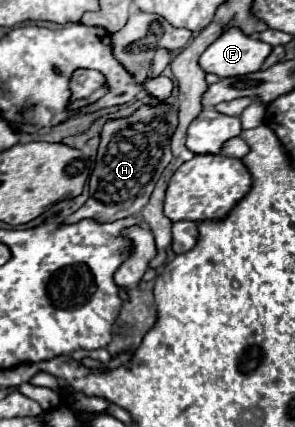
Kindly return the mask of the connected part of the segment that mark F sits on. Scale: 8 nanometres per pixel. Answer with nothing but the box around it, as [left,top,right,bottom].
[199,28,273,78]

